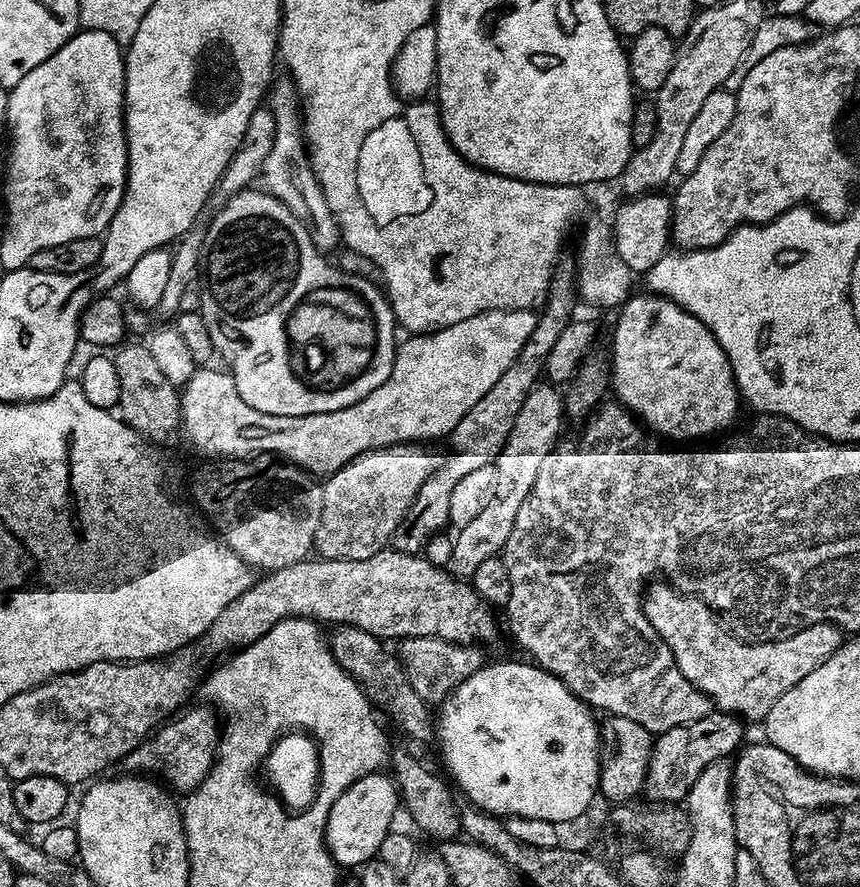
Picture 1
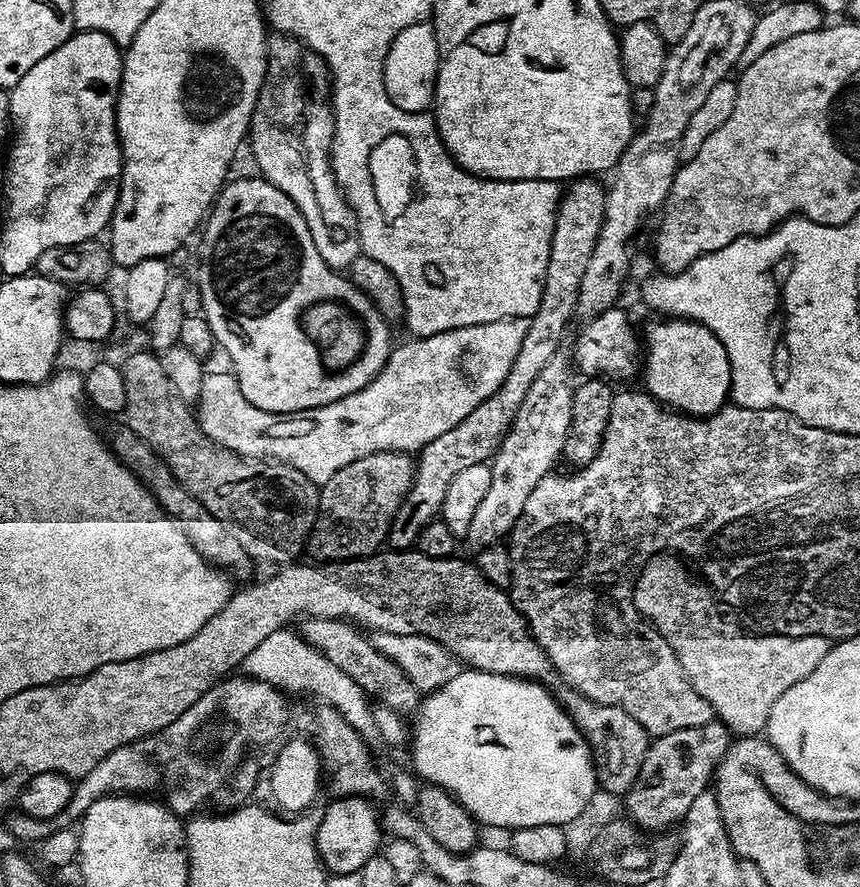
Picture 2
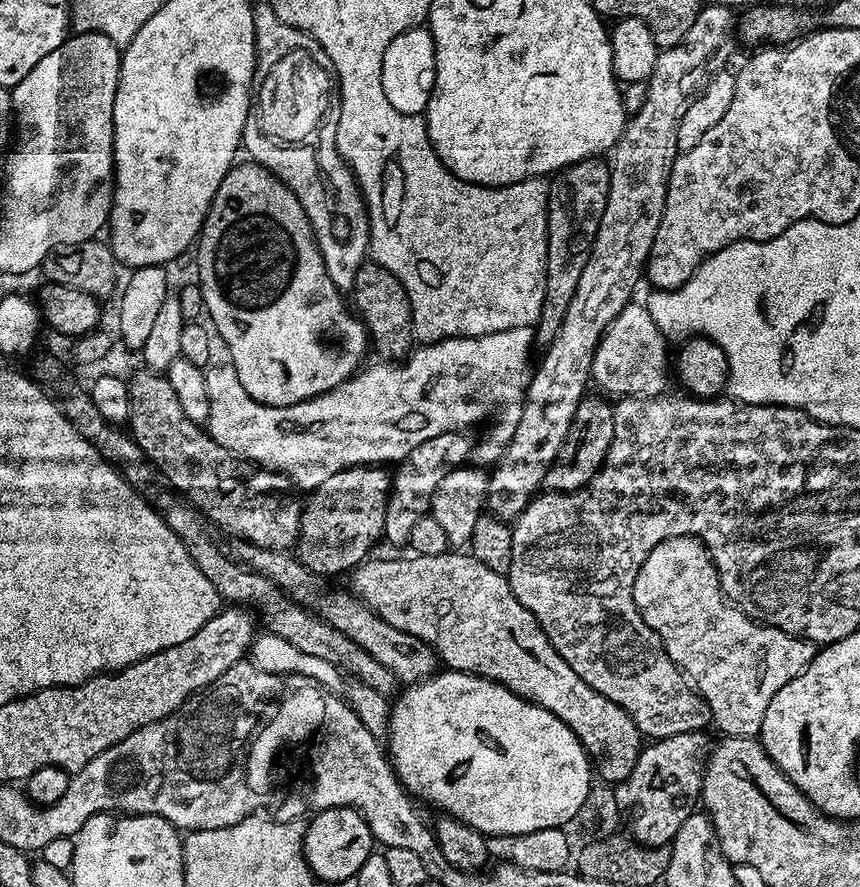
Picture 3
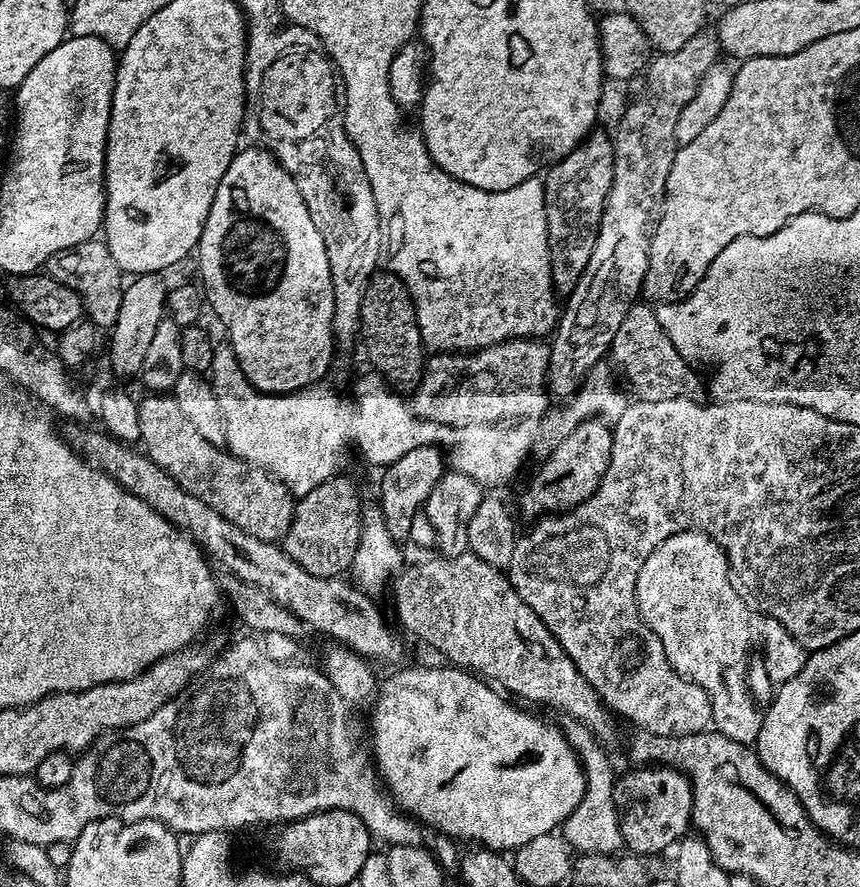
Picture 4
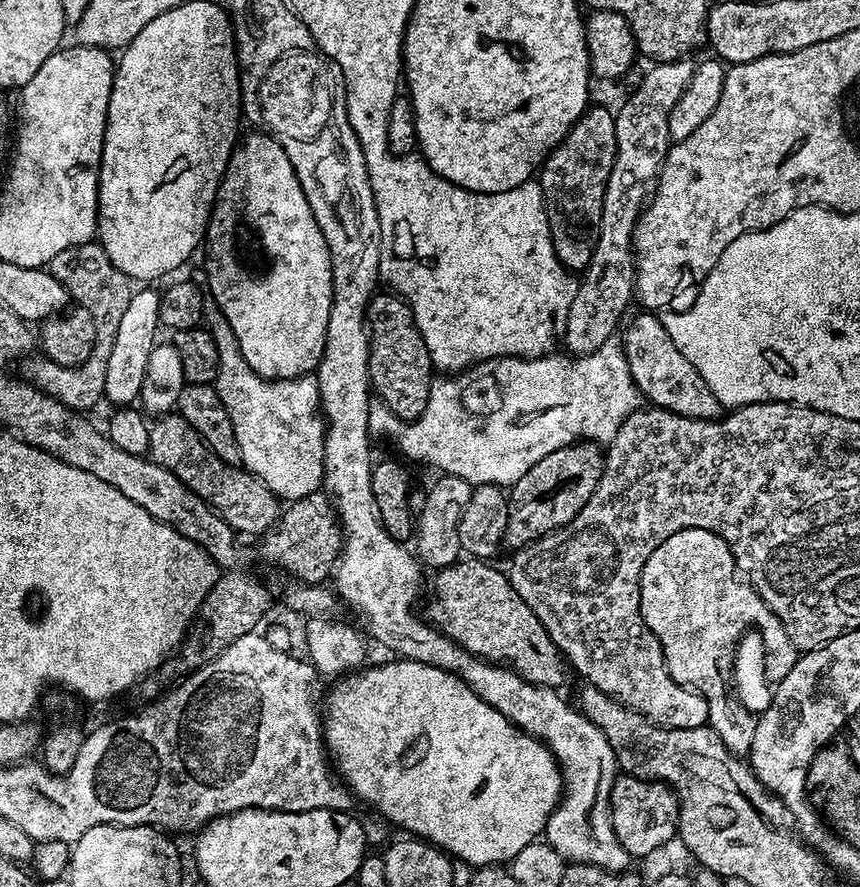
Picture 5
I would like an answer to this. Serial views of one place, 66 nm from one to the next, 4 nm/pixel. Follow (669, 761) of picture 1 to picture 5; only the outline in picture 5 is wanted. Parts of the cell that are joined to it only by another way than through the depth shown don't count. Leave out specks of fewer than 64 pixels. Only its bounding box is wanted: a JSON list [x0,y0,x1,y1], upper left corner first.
[609,774,680,858]

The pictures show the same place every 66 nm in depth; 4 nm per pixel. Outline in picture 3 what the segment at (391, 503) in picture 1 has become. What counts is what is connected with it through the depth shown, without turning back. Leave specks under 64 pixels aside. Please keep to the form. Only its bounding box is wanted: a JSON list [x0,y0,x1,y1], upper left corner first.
[294,466,392,578]

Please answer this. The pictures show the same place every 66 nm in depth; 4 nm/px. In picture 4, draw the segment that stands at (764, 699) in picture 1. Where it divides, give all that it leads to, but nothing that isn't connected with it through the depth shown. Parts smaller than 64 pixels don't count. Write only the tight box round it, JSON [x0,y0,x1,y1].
[636,532,809,745]

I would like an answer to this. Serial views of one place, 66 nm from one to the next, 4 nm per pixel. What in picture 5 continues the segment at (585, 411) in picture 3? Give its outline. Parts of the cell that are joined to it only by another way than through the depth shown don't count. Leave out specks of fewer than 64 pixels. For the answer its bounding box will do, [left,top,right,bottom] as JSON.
[504,442,604,550]

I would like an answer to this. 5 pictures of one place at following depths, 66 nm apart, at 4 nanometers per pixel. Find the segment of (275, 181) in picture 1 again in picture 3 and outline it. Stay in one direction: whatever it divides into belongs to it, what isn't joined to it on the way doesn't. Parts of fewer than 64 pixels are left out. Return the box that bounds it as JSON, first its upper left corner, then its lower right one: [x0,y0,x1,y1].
[243,3,370,293]

